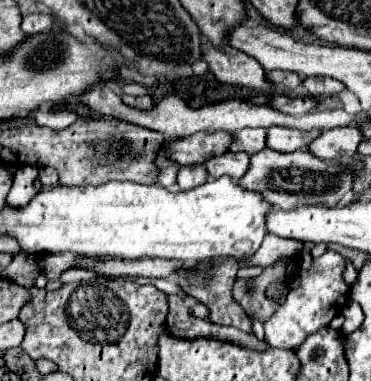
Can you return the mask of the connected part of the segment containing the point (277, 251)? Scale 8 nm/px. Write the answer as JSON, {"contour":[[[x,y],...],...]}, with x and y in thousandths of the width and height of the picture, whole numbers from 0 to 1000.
{"contour":[[[720,617],[709,627],[704,654],[677,675],[671,696],[704,696],[704,701],[725,701],[757,680],[790,680],[811,664],[817,643],[806,633],[784,633],[784,627],[757,627],[747,617]]]}

